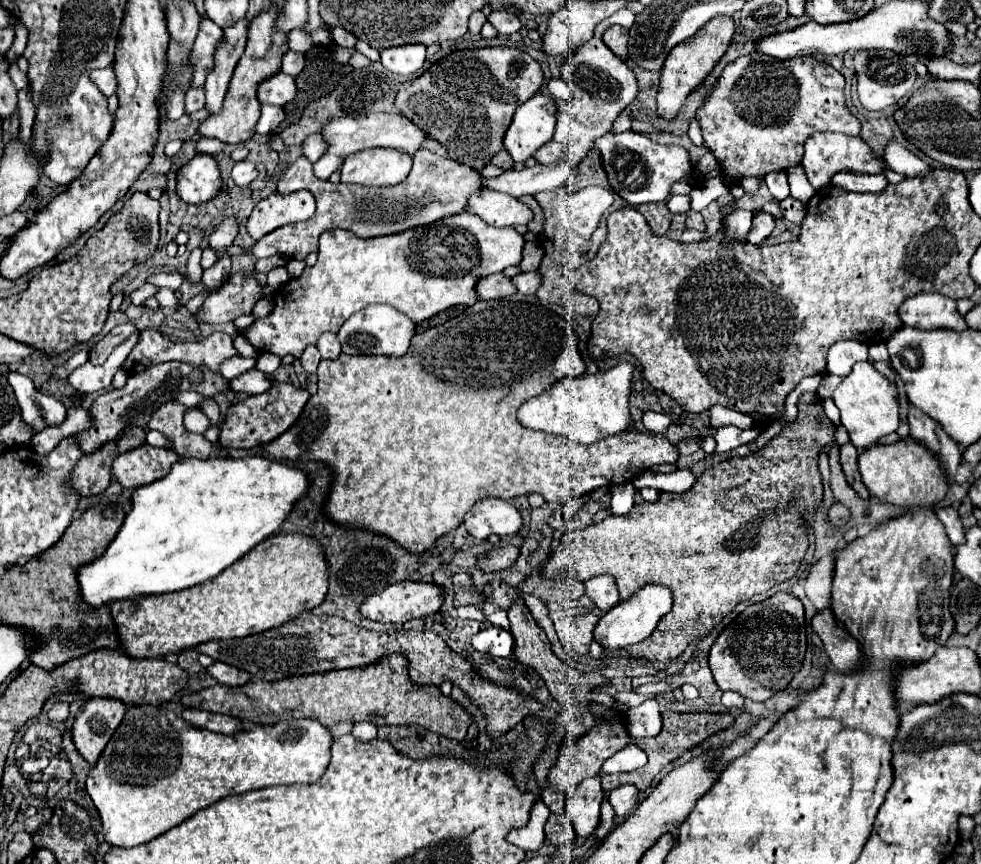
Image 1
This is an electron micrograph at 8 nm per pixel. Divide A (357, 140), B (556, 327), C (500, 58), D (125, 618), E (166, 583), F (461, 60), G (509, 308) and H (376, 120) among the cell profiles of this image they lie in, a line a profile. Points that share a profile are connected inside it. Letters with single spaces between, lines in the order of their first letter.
A H
B G
C F
D
E

